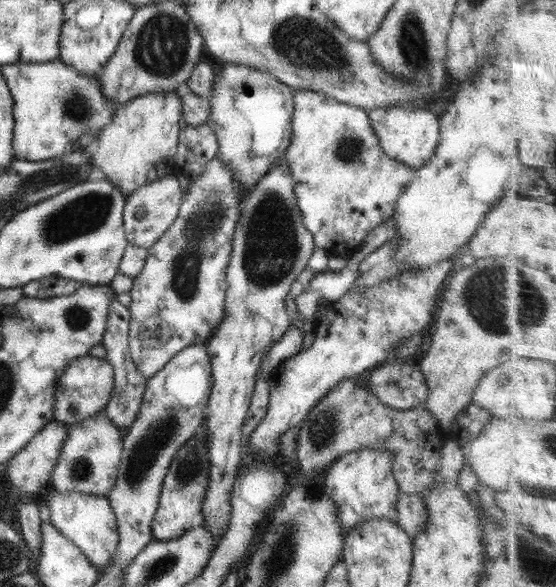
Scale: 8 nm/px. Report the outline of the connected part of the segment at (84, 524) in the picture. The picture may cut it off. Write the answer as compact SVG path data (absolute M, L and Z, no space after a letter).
M52 489L45 499L51 514L49 523L73 542L98 570L103 571L116 554L119 541L117 520L107 497L70 490L58 492Z

